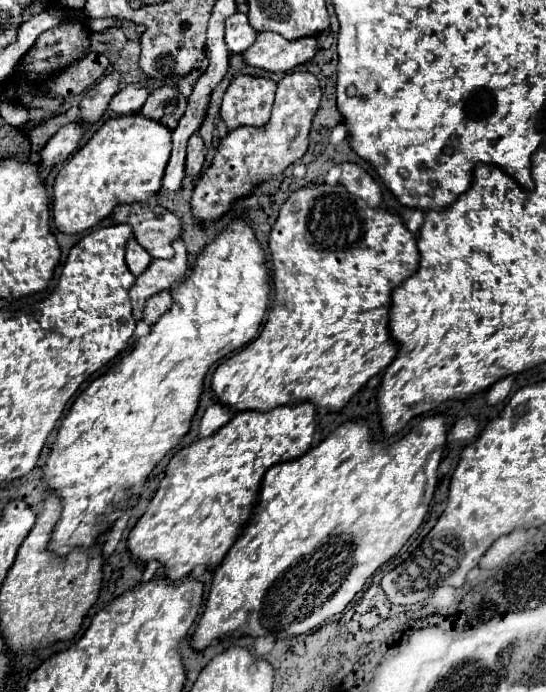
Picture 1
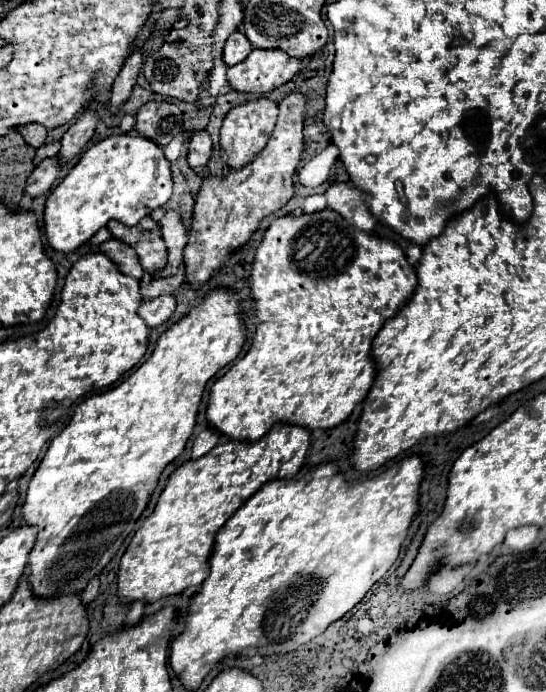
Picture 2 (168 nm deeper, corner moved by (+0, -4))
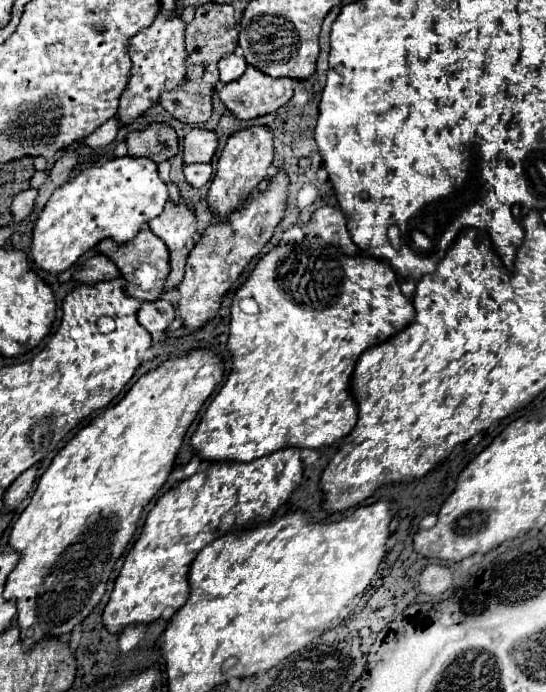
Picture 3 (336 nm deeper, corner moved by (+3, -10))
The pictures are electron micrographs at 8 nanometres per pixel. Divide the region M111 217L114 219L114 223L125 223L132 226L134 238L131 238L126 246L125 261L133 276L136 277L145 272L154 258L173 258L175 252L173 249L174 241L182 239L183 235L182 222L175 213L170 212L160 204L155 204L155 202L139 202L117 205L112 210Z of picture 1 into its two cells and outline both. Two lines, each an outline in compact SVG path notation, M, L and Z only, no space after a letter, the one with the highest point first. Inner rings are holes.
M155 202L119 204L112 210L114 223L130 224L134 240L155 259L173 258L174 241L182 239L183 225L175 213Z
M131 238L126 246L125 261L133 276L139 276L142 272L145 272L153 259L143 246L139 245L134 238Z

